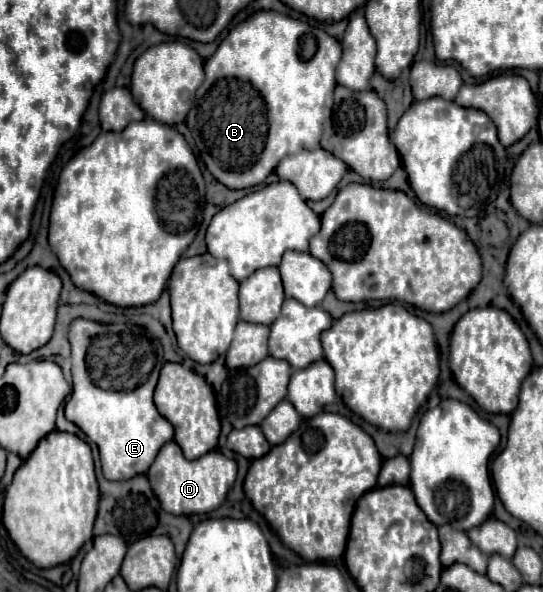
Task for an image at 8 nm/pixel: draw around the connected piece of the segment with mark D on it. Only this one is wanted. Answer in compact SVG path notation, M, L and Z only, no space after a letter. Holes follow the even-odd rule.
M171 440L167 442L155 462L151 464L147 478L151 482L153 492L157 494L163 510L171 512L171 514L205 514L215 510L227 496L229 488L233 486L237 476L237 462L223 456L217 450L211 450L207 454L203 454L197 460L187 460L181 452L181 448ZM155 476L155 478L153 478Z

